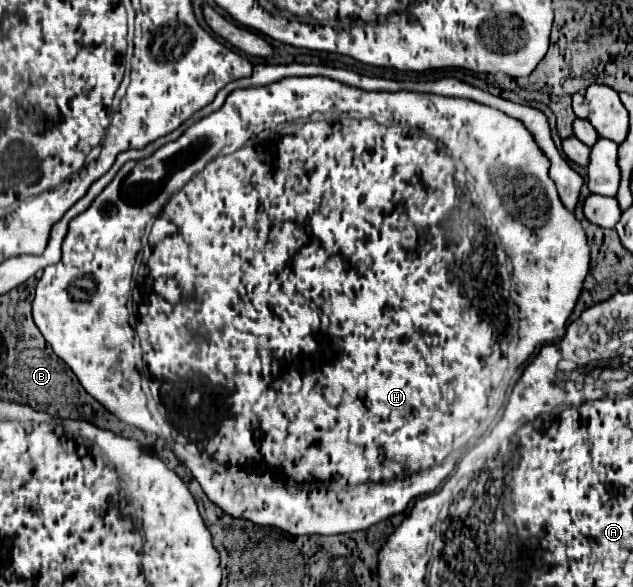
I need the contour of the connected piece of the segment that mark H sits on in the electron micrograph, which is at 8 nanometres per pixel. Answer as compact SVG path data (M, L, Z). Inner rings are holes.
M320 75L320 77L286 77L286 79L280 79L280 81L276 81L276 83L270 83L270 85L264 85L264 87L250 87L250 89L236 89L236 91L232 91L232 93L230 93L230 95L228 95L228 99L226 99L226 103L224 103L224 105L222 105L222 107L220 107L220 109L218 109L218 111L214 111L214 113L210 113L210 115L208 115L208 117L204 117L204 119L200 119L200 121L198 121L198 123L196 123L196 125L192 125L192 127L190 127L190 129L188 129L188 131L186 131L186 133L184 133L184 135L182 135L182 137L178 137L178 139L176 139L176 141L172 141L172 143L166 143L166 145L164 145L164 147L160 147L160 149L158 149L158 151L154 151L154 153L152 153L152 155L150 155L150 159L148 159L148 157L146 157L146 159L138 159L138 161L128 161L128 163L126 163L126 165L124 165L124 167L122 167L122 169L120 169L120 171L118 171L118 173L116 173L116 177L114 177L114 179L112 179L112 183L110 183L110 185L108 185L108 187L106 187L106 189L104 189L104 191L102 191L102 193L100 193L100 195L98 195L98 197L96 197L96 199L94 199L94 201L92 201L92 205L90 205L90 207L88 207L88 209L86 209L86 211L84 211L84 213L82 213L82 215L78 215L78 217L76 217L76 219L72 219L72 221L70 221L70 229L68 229L68 235L66 235L66 239L64 239L64 245L62 245L62 259L60 259L60 263L56 263L56 265L50 265L50 267L46 267L46 269L44 269L44 275L42 275L42 279L40 279L40 281L38 281L38 285L36 285L36 297L34 297L34 301L32 301L32 315L34 315L34 323L36 323L36 327L38 327L38 329L40 329L40 331L42 331L42 335L44 335L44 339L46 339L46 341L48 341L48 345L50 345L50 347L52 347L52 351L54 351L54 353L56 353L56 355L58 355L58 357L60 357L60 359L62 359L62 361L64 361L64 363L66 363L66 365L68 365L68 367L70 367L70 369L72 369L72 371L74 371L74 375L76 375L76 377L78 377L78 379L80 379L80 383L82 383L82 387L84 387L84 389L86 389L86 391L88 391L88 393L90 393L90 395L92 395L92 397L94 397L94 399L96 399L96 401L98 401L98 403L100 403L100 405L104 405L104 407L108 407L108 411L112 411L112 415L116 415L116 417L118 417L118 419L120 419L120 421L124 421L124 423L128 423L128 425L132 425L132 427L136 427L136 429L142 429L142 431L146 431L146 433L156 433L156 435L158 435L158 437L160 437L160 439L164 439L164 441L166 441L166 445L168 445L168 447L170 447L170 449L172 449L172 453L174 453L174 455L176 455L176 457L178 457L178 459L180 459L180 461L182 461L182 463L184 463L184 465L186 465L186 467L188 467L188 469L190 469L190 473L192 473L192 475L194 475L194 479L196 479L196 481L198 481L198 483L200 483L200 487L202 487L202 489L204 489L204 493L206 493L206 495L208 495L208 499L210 499L210 501L212 501L212 503L216 503L216 505L218 505L218 507L220 507L220 509L222 509L222 511L224 511L224 513L228 513L228 515L232 515L232 517L236 517L236 519L246 519L246 521L252 521L252 523L256 523L256 525L270 525L270 527L278 527L278 529L282 529L282 531L288 531L288 533L290 533L290 535L338 535L338 533L350 533L350 531L362 531L362 529L368 529L368 527L370 527L370 525L376 525L376 523L380 523L380 521L384 521L384 519L388 519L388 517L392 517L392 515L398 515L398 513L402 513L402 511L404 511L404 509L406 509L406 507L408 507L408 503L410 503L410 501L412 501L412 499L416 499L416 497L420 497L420 495L428 495L428 493L432 493L432 491L436 491L436 489L438 489L438 487L440 487L440 485L442 485L442 481L444 481L444 479L446 479L446 477L448 477L448 475L450 475L450 473L452 473L452 471L454 471L454 467L456 467L456 463L458 463L458 459L460 459L460 457L462 457L462 455L464 455L464 453L466 453L466 451L469 451L469 450L470 450L470 449L472 449L472 448L473 448L473 447L474 447L474 446L475 446L475 445L476 445L476 444L477 444L477 439L480 439L480 438L482 438L482 437L483 437L483 436L485 436L485 435L486 435L486 433L487 433L487 432L488 432L488 431L489 431L489 429L490 429L490 428L491 428L491 426L492 426L492 424L493 424L493 423L494 423L494 421L495 421L495 419L496 419L496 417L497 417L497 415L498 415L498 414L499 414L499 413L500 413L500 412L501 412L501 410L502 410L502 408L503 408L503 407L504 407L504 405L505 405L505 403L506 403L506 401L507 401L507 399L508 399L508 396L509 396L509 394L510 394L510 392L511 392L511 389L512 389L512 380L513 380L513 377L514 377L514 374L515 374L515 372L516 372L516 371L517 371L517 369L518 369L518 368L519 368L519 367L520 367L520 366L521 366L521 365L522 365L522 364L523 364L523 363L524 363L524 362L526 362L526 361L527 361L527 360L528 360L528 359L529 359L529 358L530 358L530 356L531 356L531 355L532 355L532 354L533 354L533 353L534 353L534 349L536 349L536 347L538 347L538 345L544 345L544 343L550 343L550 341L556 341L556 339L562 339L562 337L564 337L564 333L566 333L566 321L568 321L568 317L570 317L570 315L572 315L572 311L574 311L574 307L576 307L576 303L578 303L578 299L580 299L580 293L582 293L582 289L584 289L584 279L586 279L586 275L588 275L588 273L590 273L590 247L588 247L588 239L586 239L586 233L584 233L584 229L582 229L582 225L580 225L580 221L578 221L578 219L576 219L576 217L574 217L574 213L570 213L570 211L568 211L568 209L566 209L566 207L564 207L564 205L562 205L562 203L560 203L560 197L558 197L558 191L556 191L556 185L554 185L554 181L552 181L552 179L550 179L550 175L548 175L548 169L550 169L550 161L548 161L548 157L546 157L546 155L544 155L544 151L540 151L540 147L538 147L538 143L536 143L536 139L534 139L534 135L530 135L530 131L528 131L528 129L526 129L526 127L524 127L524 123L522 123L522 121L518 121L518 119L514 119L514 117L508 117L508 115L506 115L506 113L502 113L502 111L498 111L498 109L494 109L494 107L488 107L488 105L482 105L482 103L476 103L476 101L470 101L470 99L458 99L458 97L440 97L440 95L434 95L434 93L412 93L412 91L396 91L396 93L382 93L382 91L374 91L374 93L372 93L372 91L364 91L364 89L358 89L358 87L356 87L356 89L354 89L354 87L350 87L350 85L346 85L346 83L340 83L340 81L334 81L334 79L328 79L328 77L322 77L322 75ZM316 111L318 111L318 113L326 113L326 117L324 117L324 119L322 119L322 121L300 121L300 119L308 119L308 117L310 117L310 115L312 115L312 113L316 113ZM480 235L484 235L484 239L482 239L482 241L478 241L478 237L480 237ZM140 239L141 239L141 243L142 243L142 245L143 245L143 246L146 246L146 245L148 245L148 243L150 243L150 251L152 251L152 259L150 259L150 267L154 267L154 263L156 263L156 271L140 271L140 273L144 273L144 277L142 277L142 279L140 279L140 281L138 281L138 283L136 283L136 285L134 285L134 283L132 283L132 265L134 265L134 263L136 263L136 255L138 255L138 251L140 251L140 249L142 249L142 245L140 245ZM462 255L466 255L466 257L464 257L464 269L462 269L462 271L464 271L464 273L460 273L460 271L456 271L456 267L462 267L462 265L460 265L460 263L462 263L462 259L460 259L460 257L462 257ZM126 277L128 277L128 281L130 281L130 287L132 287L132 289L130 289L130 295L132 295L132 301L130 301L130 299L126 299L126 293L128 293L128 285L126 285ZM132 303L134 303L134 309L136 309L136 335L138 335L138 339L140 339L140 349L142 349L142 355L138 355L138 351L136 351L136 349L134 349L134 343L132 343L132 341L134 341L134 331L132 331L132 327L130 327L130 325L128 325L128 317L130 317L130 311L128 311L128 307L132 307ZM140 357L142 357L142 361L144 361L144 367L138 367L138 359L140 359Z

